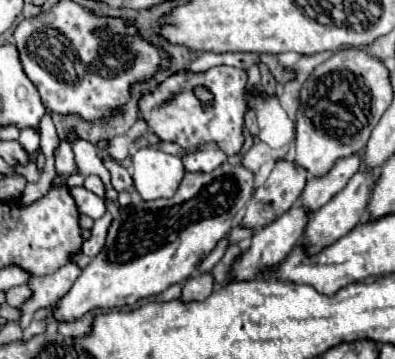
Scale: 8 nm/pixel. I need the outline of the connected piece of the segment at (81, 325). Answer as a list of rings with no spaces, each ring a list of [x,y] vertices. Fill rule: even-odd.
[[[85,314],[81,320],[77,320],[77,322],[73,322],[73,324],[59,324],[59,332],[63,334],[63,336],[71,336],[71,338],[75,338],[75,336],[85,336],[91,328],[89,328],[89,322],[91,322],[91,314]]]

